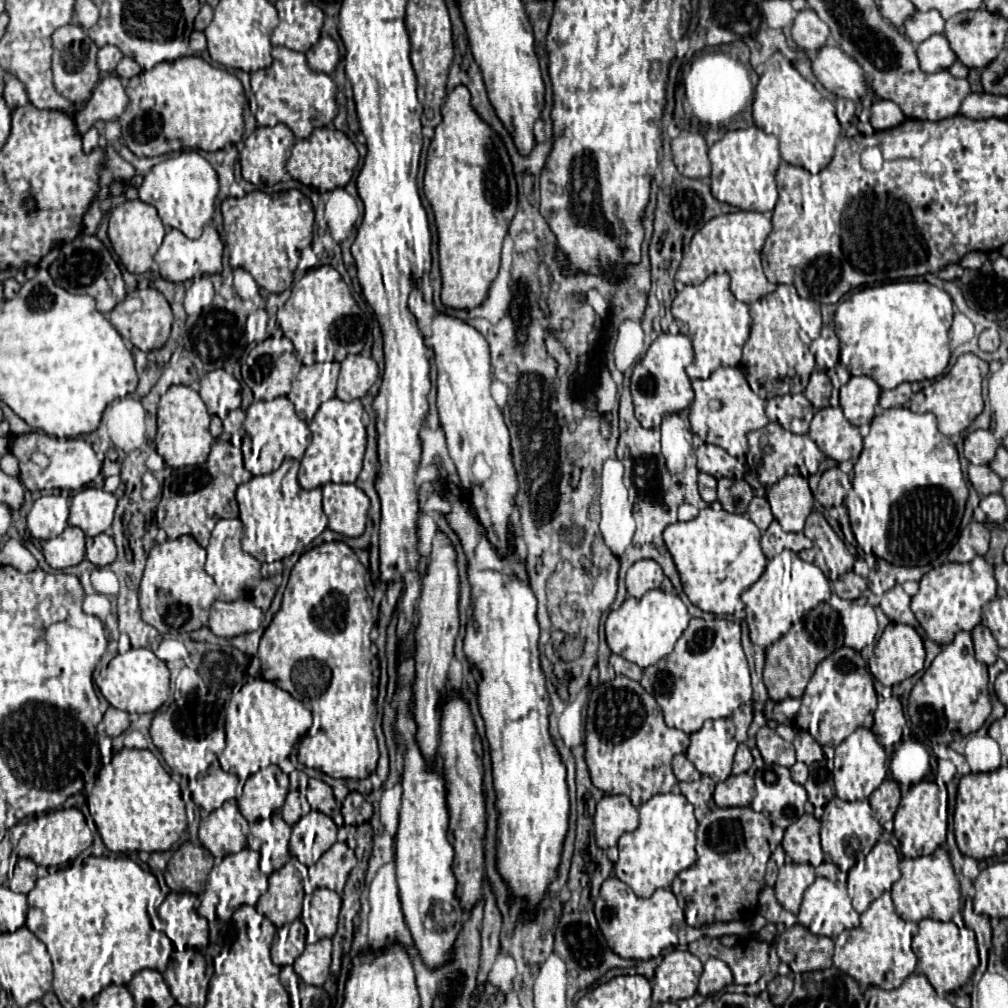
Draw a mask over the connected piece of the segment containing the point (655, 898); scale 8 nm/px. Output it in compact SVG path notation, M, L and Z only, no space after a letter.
M616 876L608 878L602 888L600 896L594 904L598 926L608 942L608 946L620 956L620 958L632 958L632 960L650 960L660 956L660 952L668 946L678 946L682 938L686 942L692 942L702 936L720 938L720 936L735 935L747 936L749 930L741 921L717 922L702 928L690 928L684 920L684 910L678 906L676 896L670 888L656 890L650 898L638 898L628 884L618 880Z

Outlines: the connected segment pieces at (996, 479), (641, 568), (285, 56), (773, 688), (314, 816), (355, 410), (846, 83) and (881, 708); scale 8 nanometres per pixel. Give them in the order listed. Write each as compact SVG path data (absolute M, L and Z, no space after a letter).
M970 466L968 478L980 496L1002 490L1002 478L998 474L994 474L990 470L990 466Z
M638 560L626 574L626 588L632 598L644 596L648 590L660 588L662 568L654 560Z
M276 46L272 48L272 66L251 75L251 94L248 98L251 112L260 126L286 124L296 138L308 138L314 128L328 126L336 114L336 84L328 74L312 72L302 52Z
M828 602L816 606L796 624L792 624L788 634L784 634L780 640L776 640L766 648L762 680L768 690L768 698L772 702L782 702L786 698L802 698L804 688L812 678L816 666L834 650L838 650L842 642L844 642L844 628L840 622L840 614Z
M312 810L292 826L289 850L302 864L312 866L336 842L336 824L330 816Z
M332 398L324 402L318 412L314 414L314 420L308 424L312 432L312 442L306 448L306 454L300 462L298 482L304 490L320 488L324 484L348 484L356 482L360 470L362 470L362 458L366 450L366 428L362 422L364 408L360 400L342 402L338 398Z
M826 44L818 50L816 58L812 60L812 72L818 82L836 96L850 100L864 96L866 86L862 68L836 46Z
M878 698L878 708L874 712L874 726L872 732L882 746L890 748L900 742L902 728L906 726L904 710L898 698Z

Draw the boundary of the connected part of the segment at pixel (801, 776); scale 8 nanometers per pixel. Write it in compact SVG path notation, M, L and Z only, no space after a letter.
M796 762L790 768L790 772L792 772L792 780L796 780L796 784L806 784L806 780L808 780L808 766L806 764Z

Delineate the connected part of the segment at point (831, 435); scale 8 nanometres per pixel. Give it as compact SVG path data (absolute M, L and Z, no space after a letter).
M842 408L818 410L807 435L816 442L824 459L832 458L836 462L856 460L862 452L862 436L858 428L846 420Z

